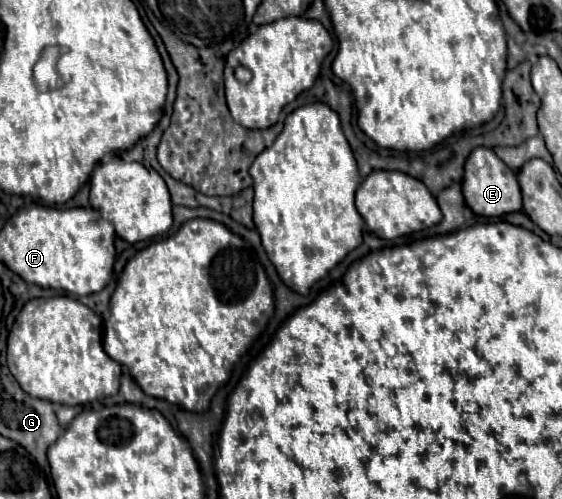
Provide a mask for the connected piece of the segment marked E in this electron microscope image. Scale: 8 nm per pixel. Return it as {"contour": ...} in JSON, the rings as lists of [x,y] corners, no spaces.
{"contour":[[[476,148],[464,166],[464,182],[462,182],[462,192],[466,198],[466,204],[472,208],[474,214],[486,216],[486,218],[500,218],[510,212],[520,212],[522,210],[522,196],[518,188],[518,178],[514,170],[506,168],[502,160],[494,154],[490,148]]]}

